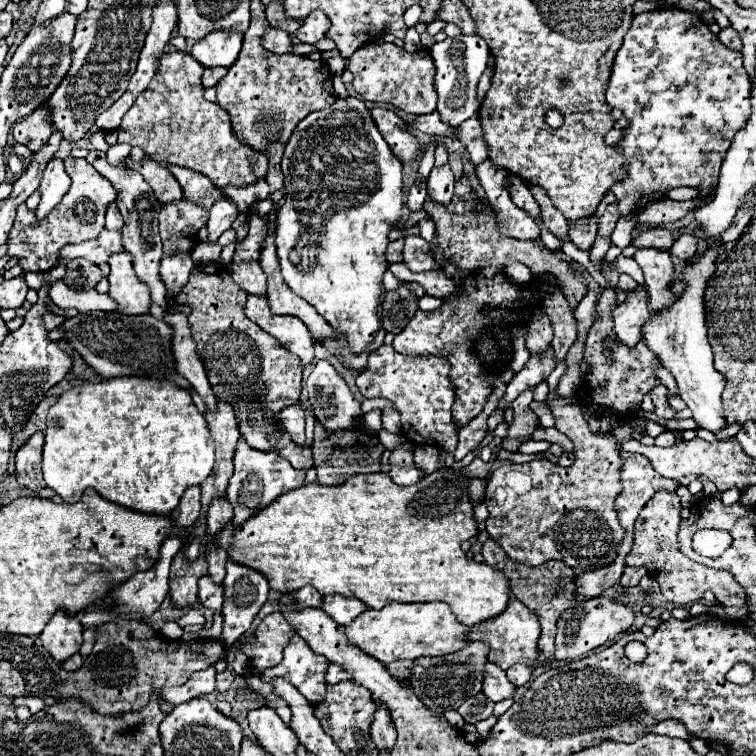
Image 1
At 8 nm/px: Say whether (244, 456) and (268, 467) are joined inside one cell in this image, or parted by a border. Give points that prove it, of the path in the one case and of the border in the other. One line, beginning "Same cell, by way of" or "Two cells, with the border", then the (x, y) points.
Same cell, by way of (255, 462)

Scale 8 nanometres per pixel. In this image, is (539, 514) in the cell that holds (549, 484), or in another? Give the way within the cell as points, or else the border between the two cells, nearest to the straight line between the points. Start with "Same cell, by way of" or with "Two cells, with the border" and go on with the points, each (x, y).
Same cell, by way of (539, 509)

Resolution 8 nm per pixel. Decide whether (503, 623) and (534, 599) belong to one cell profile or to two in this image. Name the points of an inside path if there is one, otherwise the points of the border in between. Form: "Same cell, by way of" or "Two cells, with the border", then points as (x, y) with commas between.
Two cells, with the border (511, 593), (522, 604), (525, 604), (532, 610), (533, 613), (536, 613), (538, 617), (541, 626), (540, 639), (538, 640), (538, 665)

